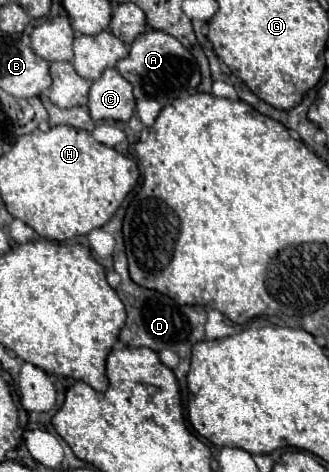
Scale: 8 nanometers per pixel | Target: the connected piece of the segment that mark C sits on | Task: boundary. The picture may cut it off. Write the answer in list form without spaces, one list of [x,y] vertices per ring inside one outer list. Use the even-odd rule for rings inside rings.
[[[108,68],[90,86],[88,108],[92,120],[126,122],[134,114],[134,104],[132,86],[120,76],[120,72],[116,72],[116,68]]]

